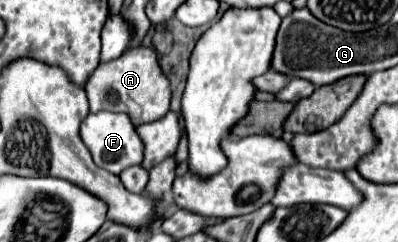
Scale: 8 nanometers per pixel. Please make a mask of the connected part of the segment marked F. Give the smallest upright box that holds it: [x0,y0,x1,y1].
[80,111,144,175]

